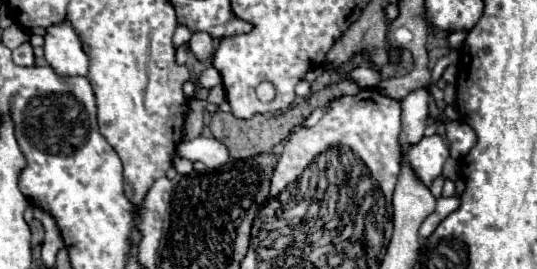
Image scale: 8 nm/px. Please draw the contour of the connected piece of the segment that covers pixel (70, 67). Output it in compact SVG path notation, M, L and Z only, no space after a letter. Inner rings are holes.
M60 22L46 28L44 52L48 64L60 76L86 76L88 56L82 50L78 34L70 22Z

